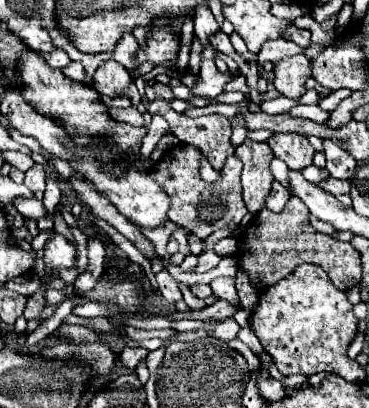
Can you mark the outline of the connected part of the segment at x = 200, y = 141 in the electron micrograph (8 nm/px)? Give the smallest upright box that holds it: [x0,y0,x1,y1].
[146,82,234,170]

